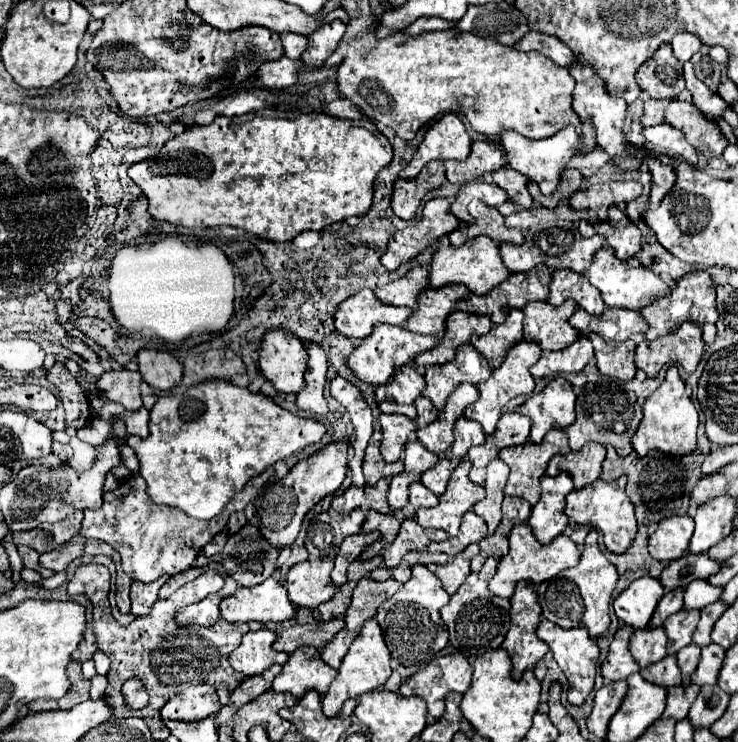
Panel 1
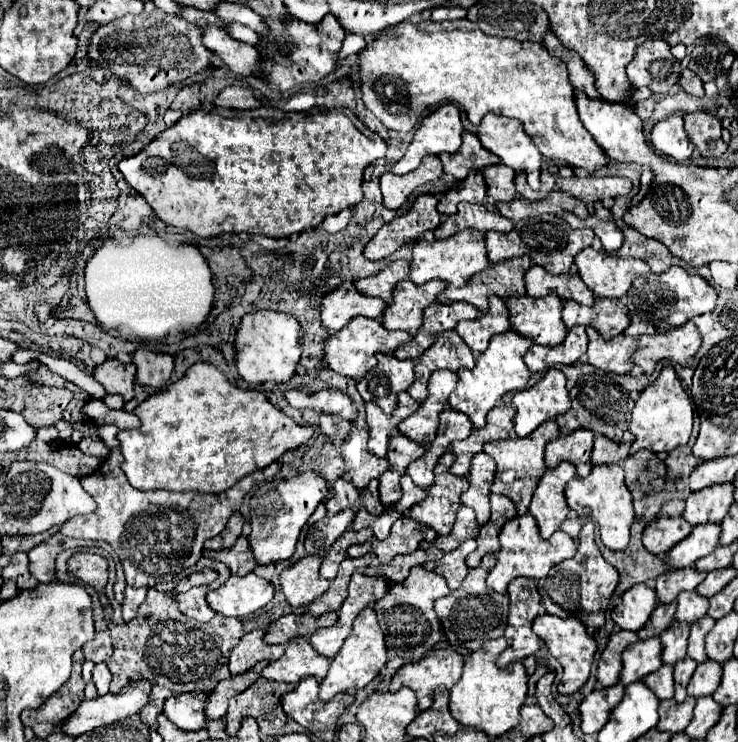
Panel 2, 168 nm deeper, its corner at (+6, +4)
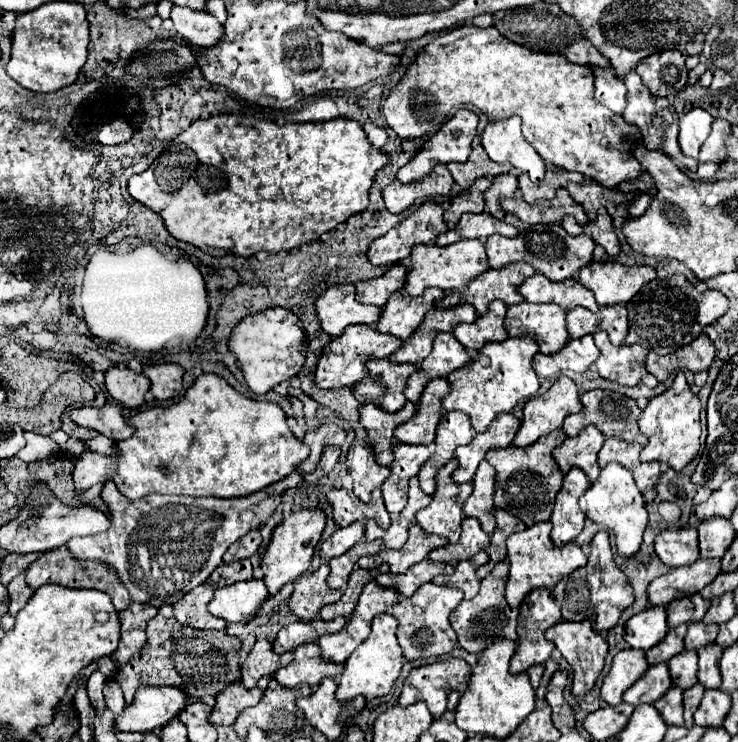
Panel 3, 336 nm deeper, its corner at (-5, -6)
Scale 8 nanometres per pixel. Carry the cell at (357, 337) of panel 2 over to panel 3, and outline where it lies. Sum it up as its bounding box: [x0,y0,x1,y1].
[315,324,403,390]

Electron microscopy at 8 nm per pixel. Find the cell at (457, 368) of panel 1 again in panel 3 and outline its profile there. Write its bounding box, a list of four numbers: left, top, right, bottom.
[405,332,471,404]

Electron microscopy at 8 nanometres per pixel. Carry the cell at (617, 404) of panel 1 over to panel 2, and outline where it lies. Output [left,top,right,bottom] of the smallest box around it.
[556,370,634,440]

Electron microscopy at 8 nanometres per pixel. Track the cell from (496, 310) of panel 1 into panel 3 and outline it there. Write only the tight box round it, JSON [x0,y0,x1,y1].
[459,264,535,314]

